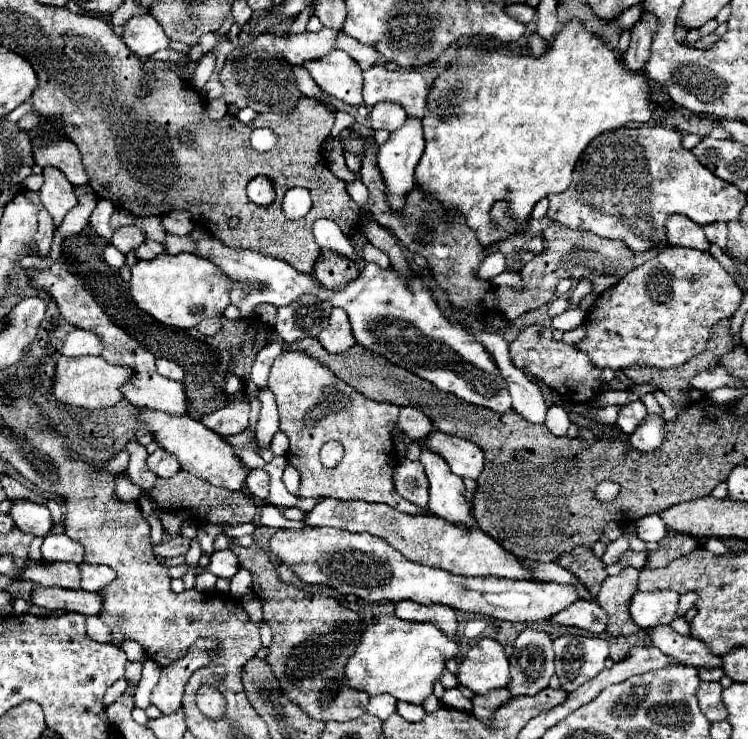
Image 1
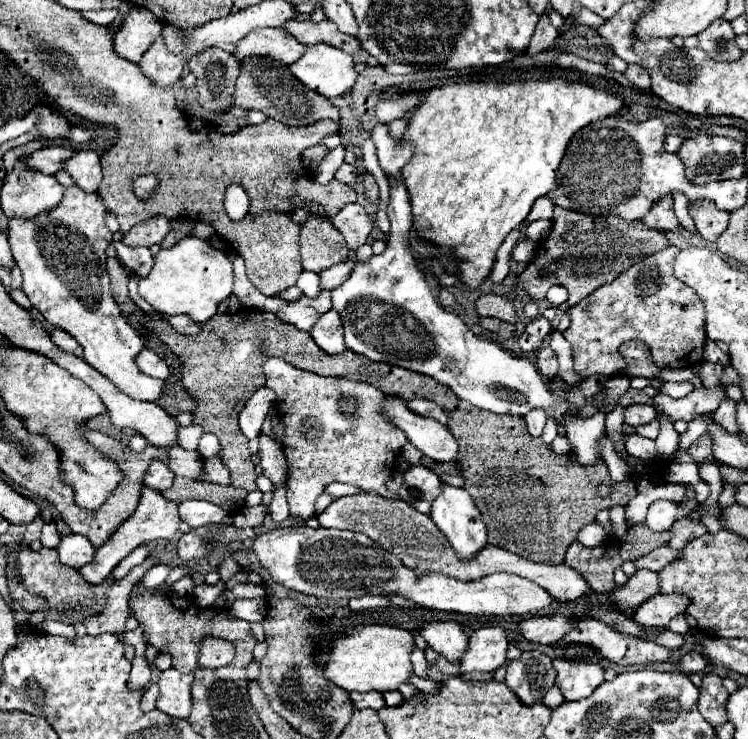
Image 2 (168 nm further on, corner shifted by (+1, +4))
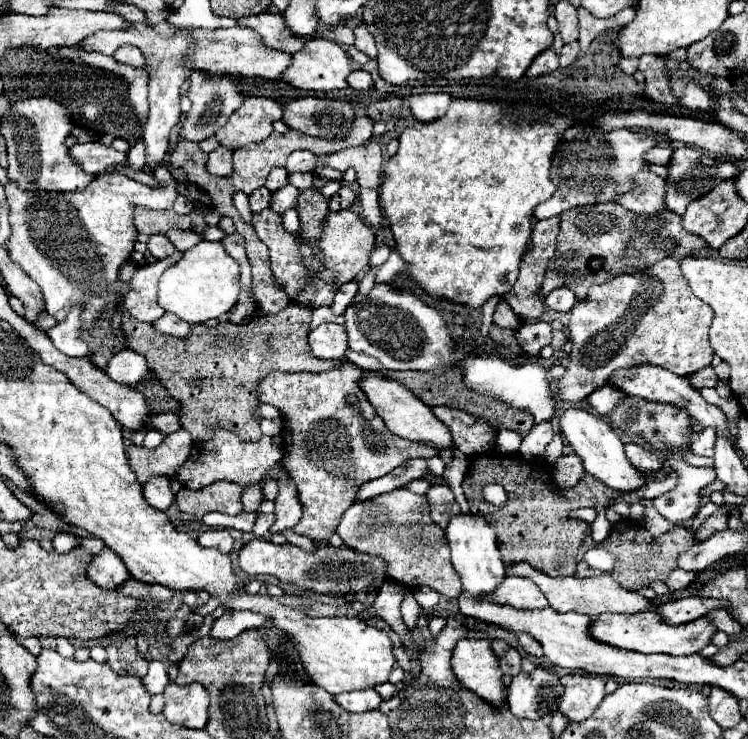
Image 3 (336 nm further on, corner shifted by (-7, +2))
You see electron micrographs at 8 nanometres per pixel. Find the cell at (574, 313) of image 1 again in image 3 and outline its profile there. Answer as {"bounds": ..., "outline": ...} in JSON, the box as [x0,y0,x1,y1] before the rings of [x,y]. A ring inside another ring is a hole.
{"bounds":[514,322,552,354],"outline":[[[530,322],[530,324],[520,324],[518,330],[514,332],[520,348],[526,354],[538,354],[544,346],[550,344],[552,340],[552,328],[548,322]]]}

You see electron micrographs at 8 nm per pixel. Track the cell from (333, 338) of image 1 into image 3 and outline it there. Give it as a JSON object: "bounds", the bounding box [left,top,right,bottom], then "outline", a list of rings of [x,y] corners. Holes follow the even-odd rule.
{"bounds":[308,324,348,360],"outline":[[[322,324],[308,334],[310,350],[316,358],[324,360],[342,360],[348,348],[344,326],[340,324]]]}

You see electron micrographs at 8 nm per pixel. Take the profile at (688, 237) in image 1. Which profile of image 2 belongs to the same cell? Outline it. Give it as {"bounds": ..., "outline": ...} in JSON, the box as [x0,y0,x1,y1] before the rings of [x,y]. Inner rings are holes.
{"bounds":[644,196,682,232],"outline":[[[664,196],[658,200],[658,204],[654,204],[654,208],[646,214],[644,224],[648,228],[660,230],[660,232],[678,232],[682,226],[676,218],[674,212],[674,204],[672,204],[672,196]]]}

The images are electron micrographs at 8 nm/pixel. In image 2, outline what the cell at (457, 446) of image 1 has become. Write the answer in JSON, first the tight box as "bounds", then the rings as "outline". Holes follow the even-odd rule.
{"bounds":[384,396,458,462],"outline":[[[386,396],[386,400],[384,416],[406,434],[408,442],[436,462],[456,462],[458,440],[444,424],[410,412],[406,402],[396,396]]]}

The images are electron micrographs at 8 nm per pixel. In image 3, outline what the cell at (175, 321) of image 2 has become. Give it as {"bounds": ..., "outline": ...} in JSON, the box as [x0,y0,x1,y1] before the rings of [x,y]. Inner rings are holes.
{"bounds":[152,314,190,338],"outline":[[[166,314],[166,316],[158,318],[158,320],[154,320],[152,326],[156,326],[156,330],[160,334],[168,334],[168,336],[176,336],[176,338],[186,338],[190,334],[190,324],[182,322],[174,314]]]}

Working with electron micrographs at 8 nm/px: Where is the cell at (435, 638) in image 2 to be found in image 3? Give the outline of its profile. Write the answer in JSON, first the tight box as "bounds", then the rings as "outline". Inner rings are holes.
{"bounds":[452,640,506,708],"outline":[[[460,640],[454,648],[452,670],[462,686],[478,694],[478,698],[492,708],[502,708],[506,704],[504,674],[486,640]]]}

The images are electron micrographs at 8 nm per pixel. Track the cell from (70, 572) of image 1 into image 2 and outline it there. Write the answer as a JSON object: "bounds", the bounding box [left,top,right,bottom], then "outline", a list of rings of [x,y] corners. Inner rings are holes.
{"bounds":[78,486,180,584],"outline":[[[144,486],[142,488],[142,496],[138,500],[138,508],[136,512],[114,532],[114,536],[102,546],[96,550],[96,556],[90,564],[78,568],[78,572],[82,574],[82,578],[88,582],[88,584],[100,584],[102,580],[106,580],[112,572],[112,568],[122,560],[126,558],[138,544],[144,544],[144,542],[150,542],[150,540],[160,540],[160,538],[174,538],[174,534],[178,532],[178,526],[180,526],[180,516],[178,516],[178,506],[170,500],[166,500],[160,492],[154,492],[150,486]]]}

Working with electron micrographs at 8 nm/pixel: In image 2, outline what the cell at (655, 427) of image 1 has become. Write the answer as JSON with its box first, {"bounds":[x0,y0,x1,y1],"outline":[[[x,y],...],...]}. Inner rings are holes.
{"bounds":[626,434,656,460],"outline":[[[630,434],[626,438],[626,452],[634,458],[642,458],[642,460],[648,460],[656,454],[656,442],[650,440],[650,438],[644,438],[644,436],[638,436],[638,434]]]}

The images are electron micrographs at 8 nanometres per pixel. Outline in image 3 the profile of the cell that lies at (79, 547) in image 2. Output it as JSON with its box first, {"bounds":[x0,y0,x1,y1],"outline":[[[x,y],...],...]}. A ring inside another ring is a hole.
{"bounds":[88,548,132,590],"outline":[[[104,548],[102,554],[92,558],[88,576],[92,578],[92,582],[96,582],[106,590],[116,590],[118,586],[122,586],[126,580],[132,578],[120,556],[114,554],[110,548]]]}

